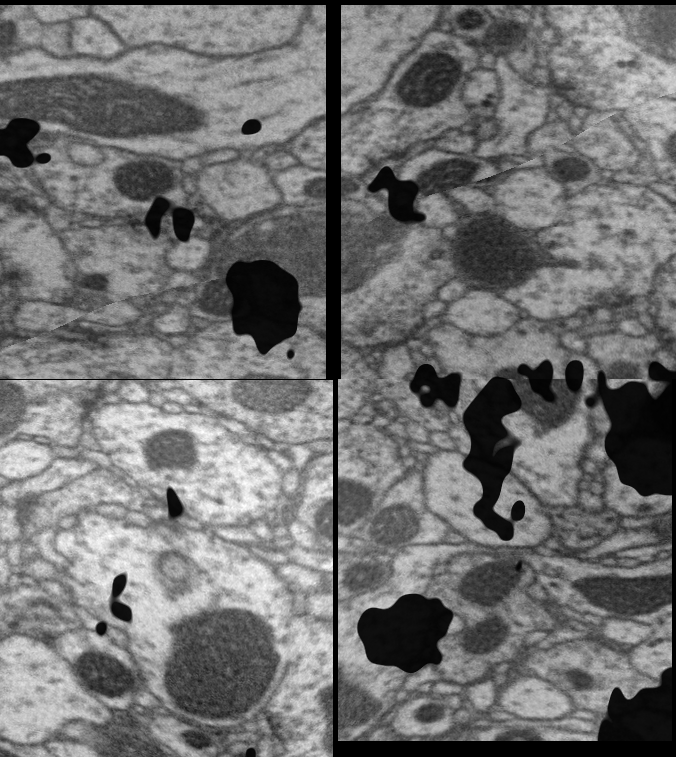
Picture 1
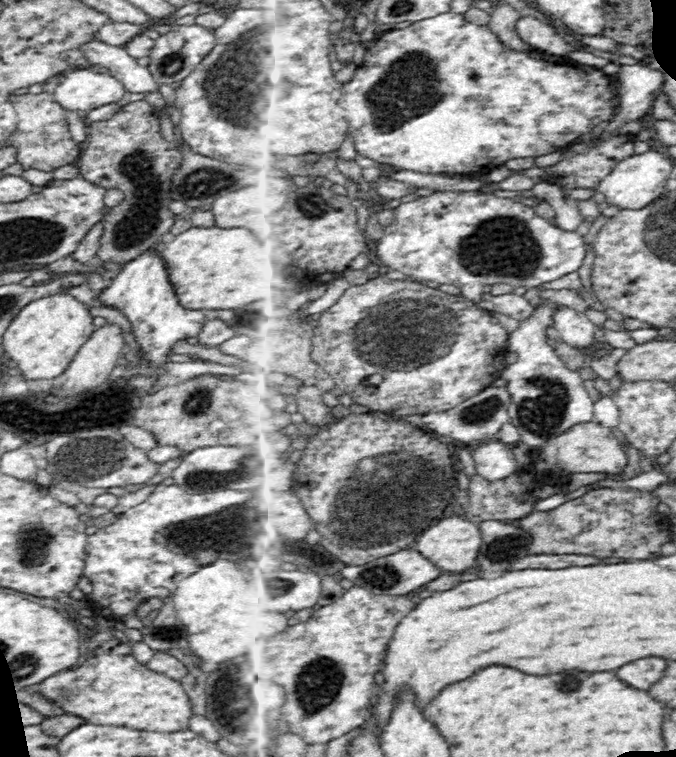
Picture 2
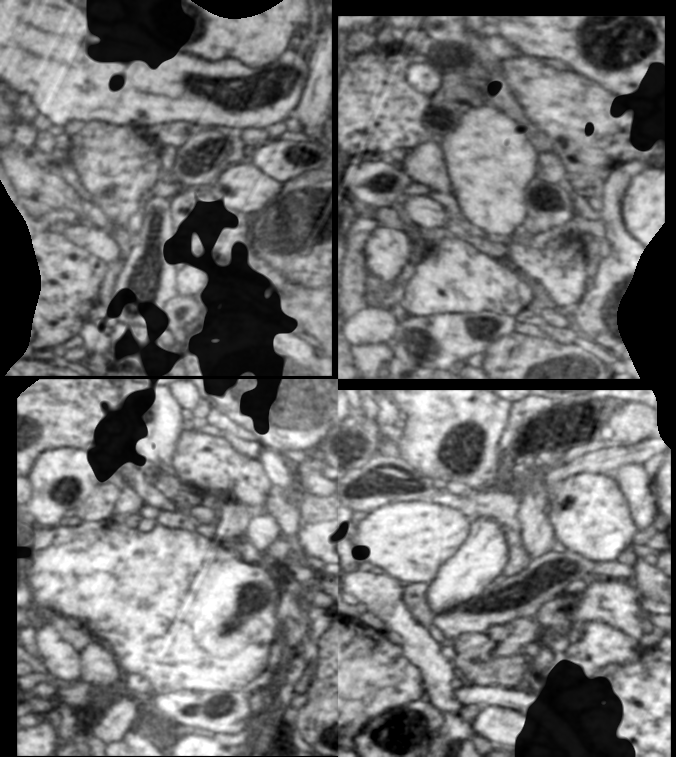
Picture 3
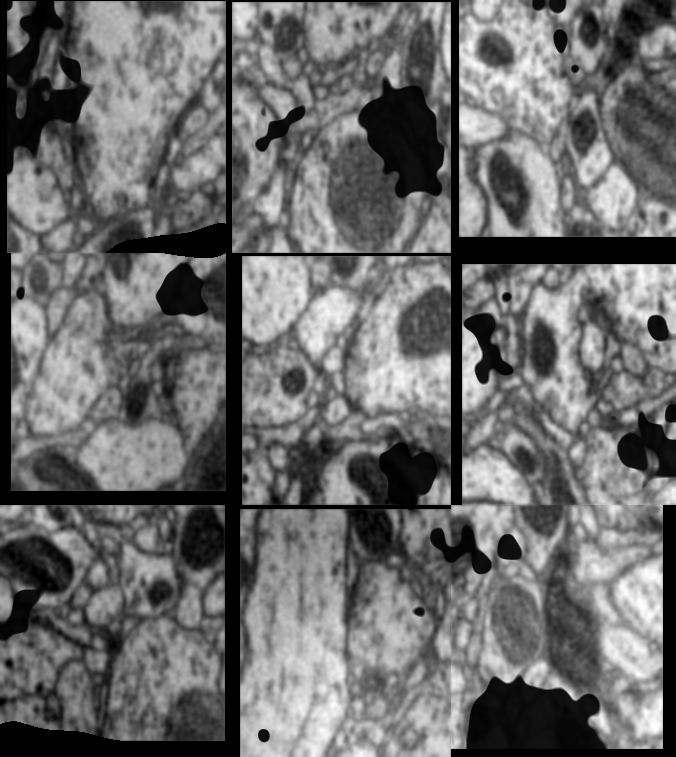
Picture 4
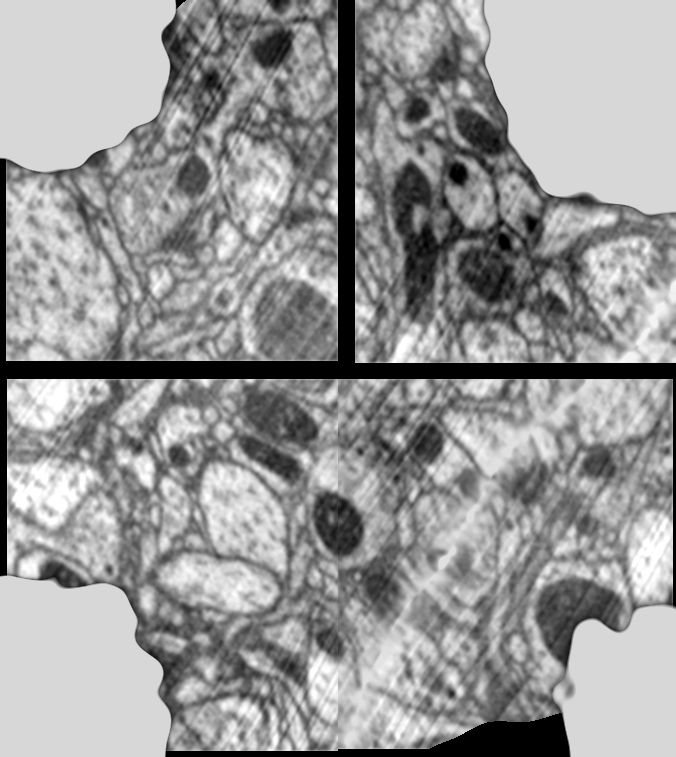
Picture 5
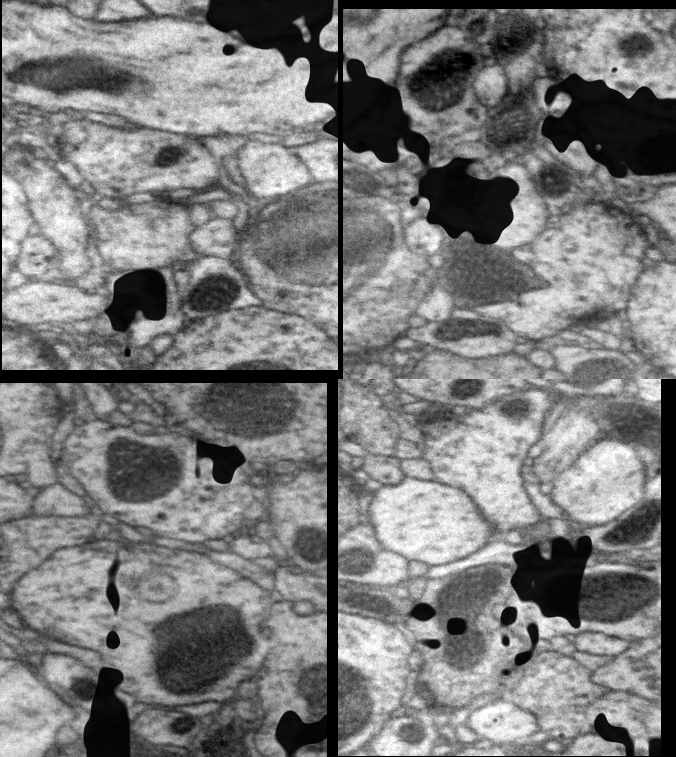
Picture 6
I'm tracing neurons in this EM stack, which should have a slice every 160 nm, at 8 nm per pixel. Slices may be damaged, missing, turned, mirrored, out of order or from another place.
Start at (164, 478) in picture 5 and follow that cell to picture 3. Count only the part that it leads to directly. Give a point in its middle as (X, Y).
(381, 593)

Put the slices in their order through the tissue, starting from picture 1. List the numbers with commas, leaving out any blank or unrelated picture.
1, 6, 2, 4, 3, 5

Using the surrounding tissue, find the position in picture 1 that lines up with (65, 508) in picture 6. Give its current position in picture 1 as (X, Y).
(94, 467)

